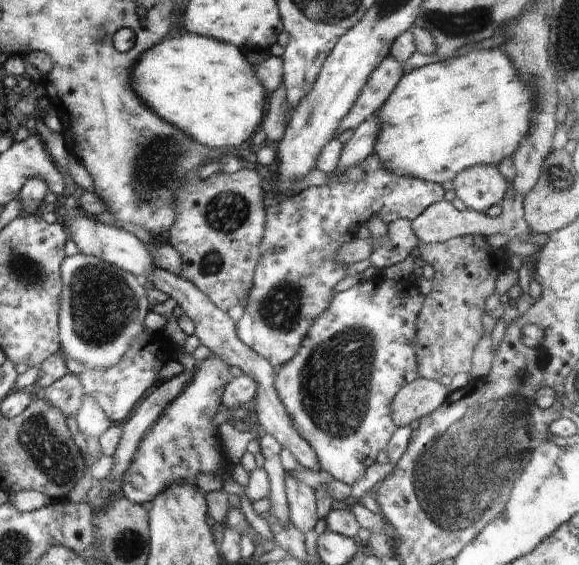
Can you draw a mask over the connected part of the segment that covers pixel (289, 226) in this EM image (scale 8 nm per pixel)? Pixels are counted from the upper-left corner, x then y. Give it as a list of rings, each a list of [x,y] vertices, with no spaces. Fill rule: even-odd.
[[[372,153],[362,164],[364,180],[351,182],[337,178],[324,186],[309,186],[302,189],[280,204],[270,204],[265,209],[266,224],[264,236],[260,239],[260,258],[254,270],[253,282],[243,304],[244,314],[236,322],[238,338],[265,358],[275,369],[286,364],[298,352],[302,338],[308,334],[312,324],[328,308],[334,295],[334,288],[346,276],[348,265],[338,262],[340,246],[357,238],[356,234],[363,225],[368,225],[372,217],[378,217],[385,223],[398,219],[414,220],[428,206],[444,200],[445,190],[435,182],[409,176],[398,176],[388,172],[378,156]]]

